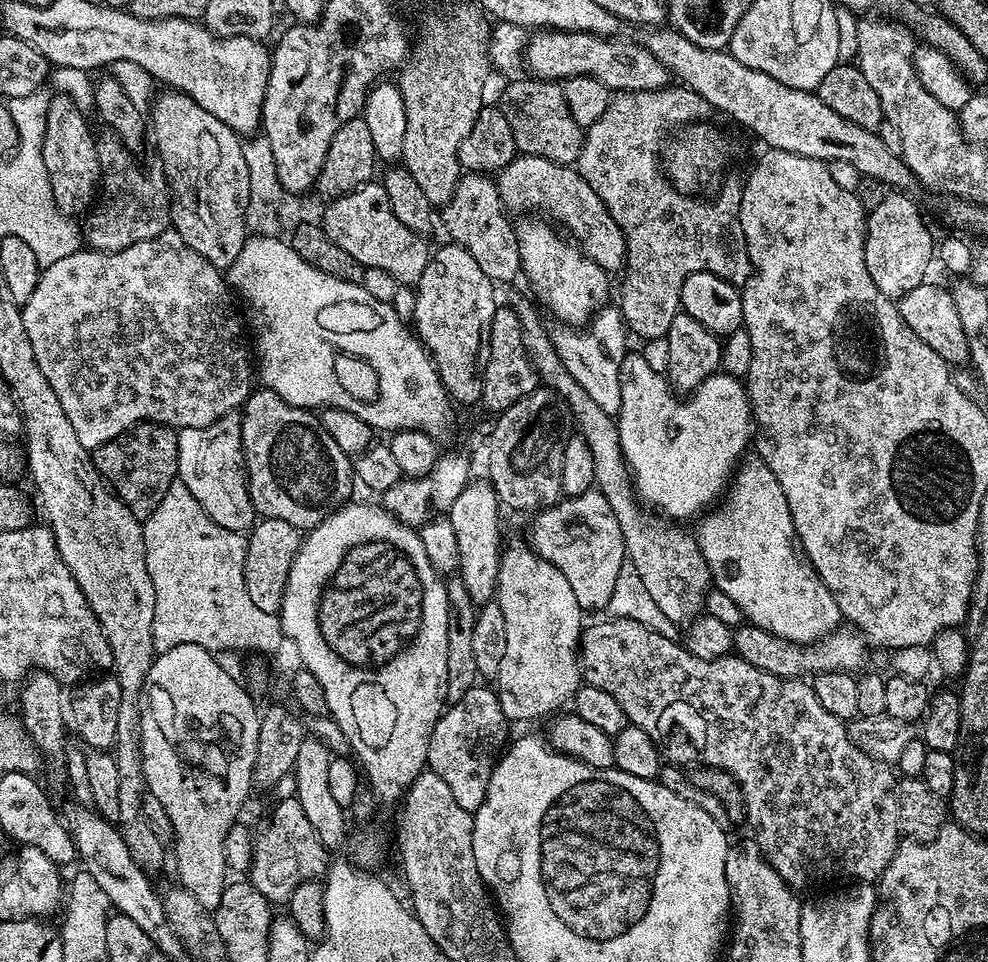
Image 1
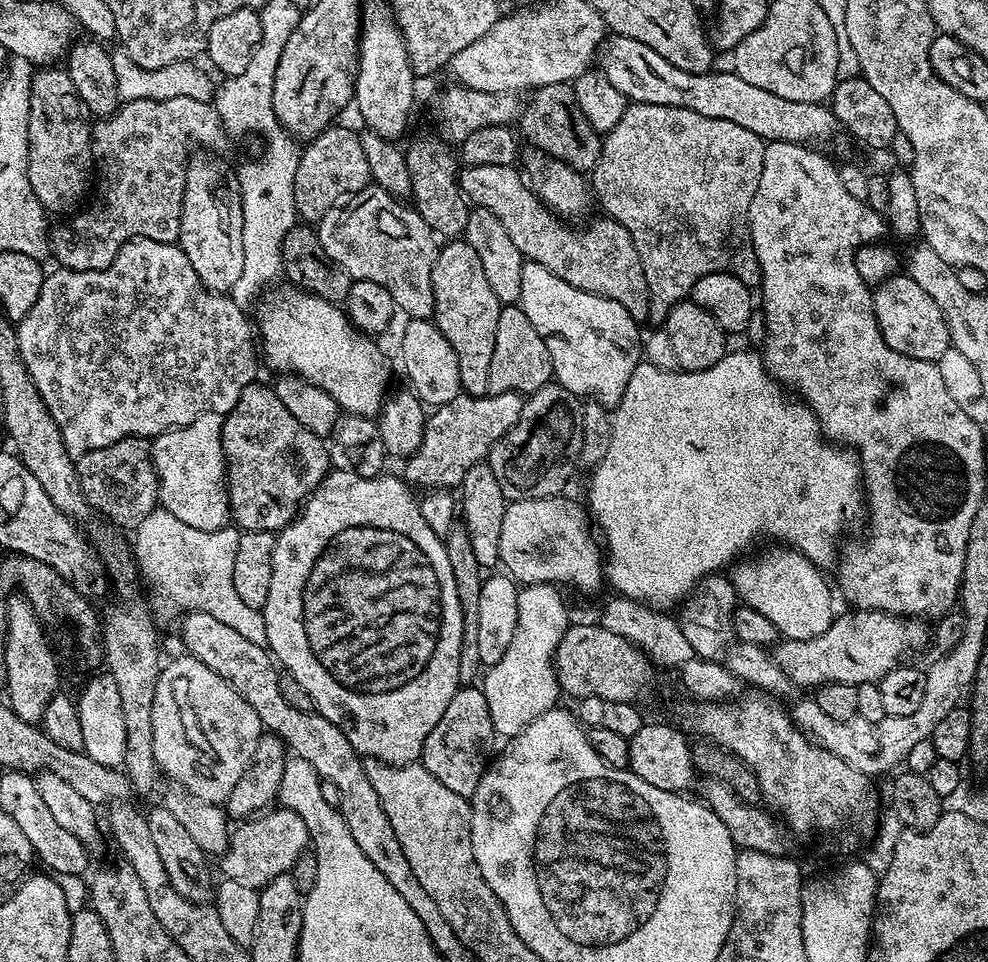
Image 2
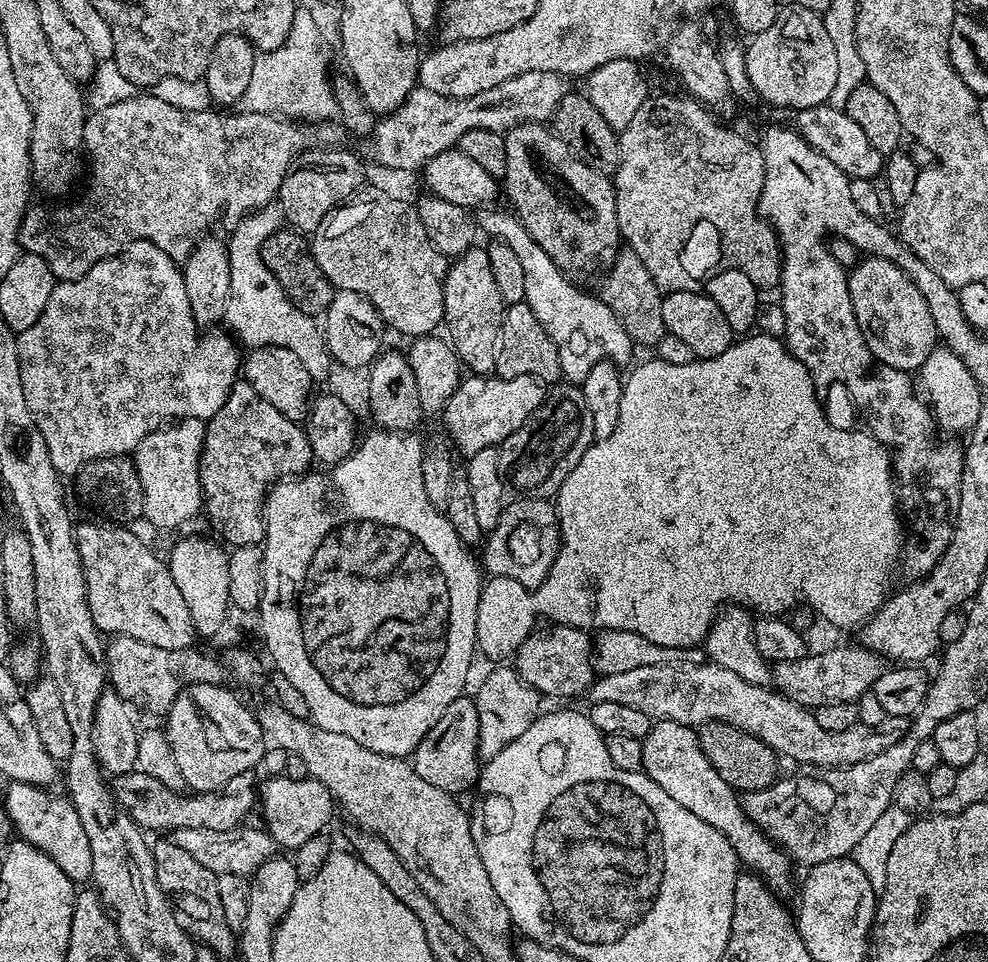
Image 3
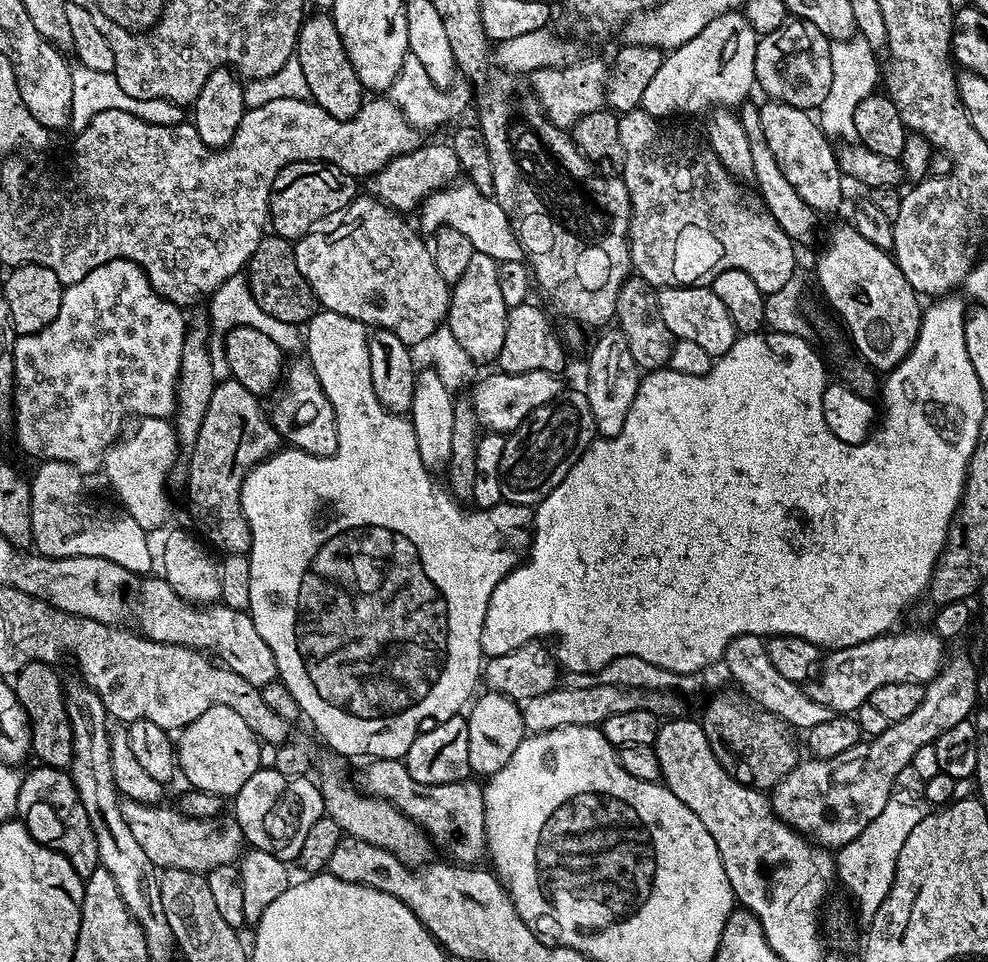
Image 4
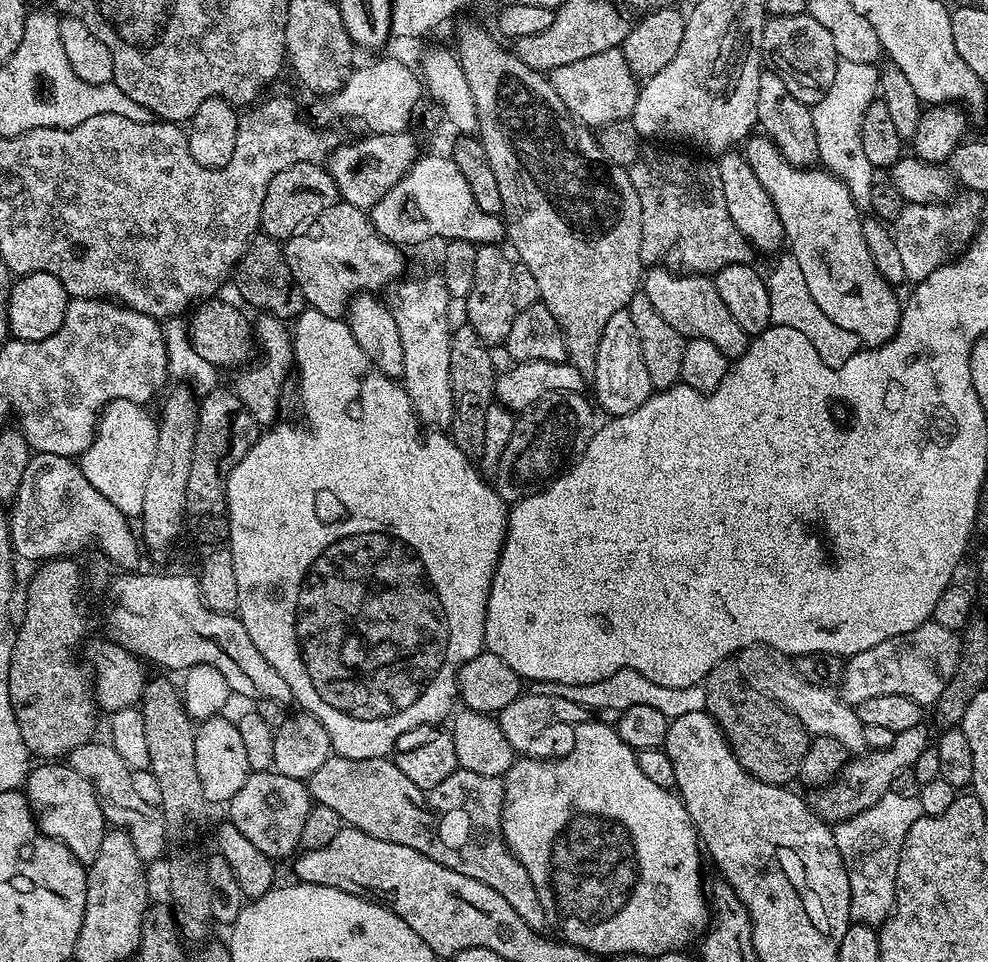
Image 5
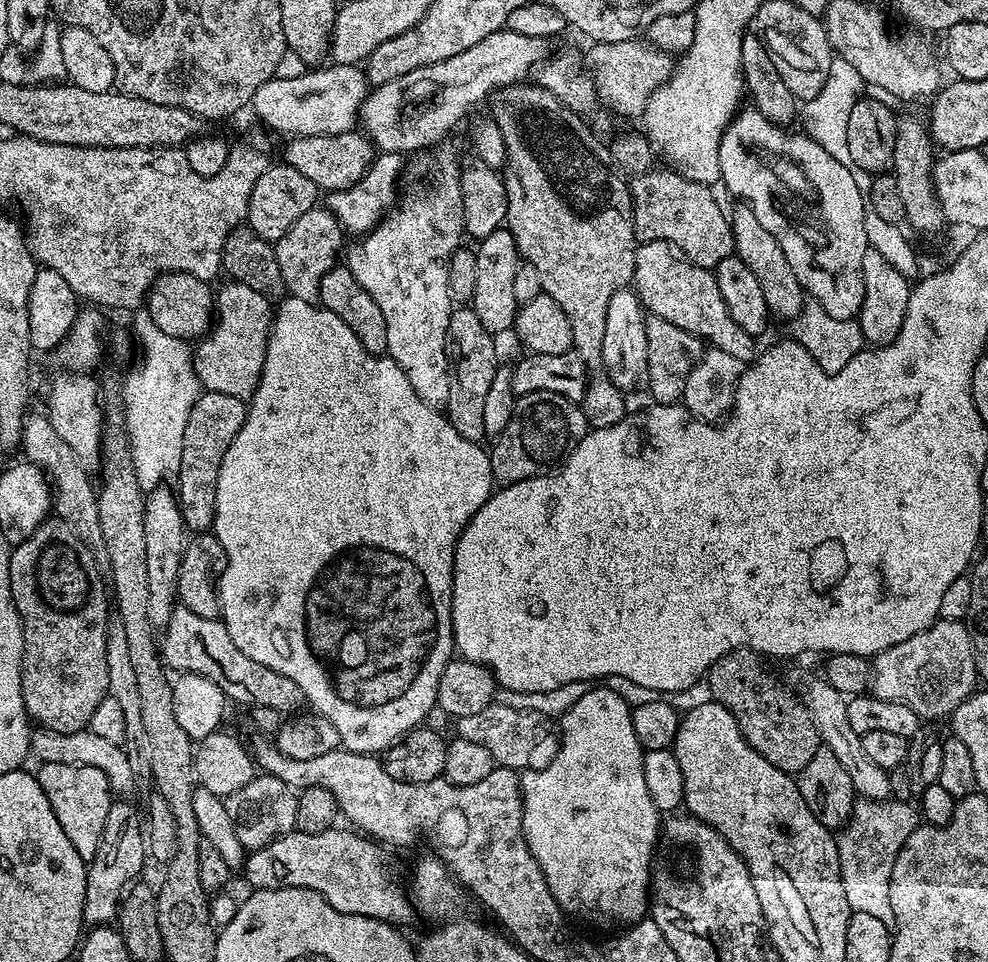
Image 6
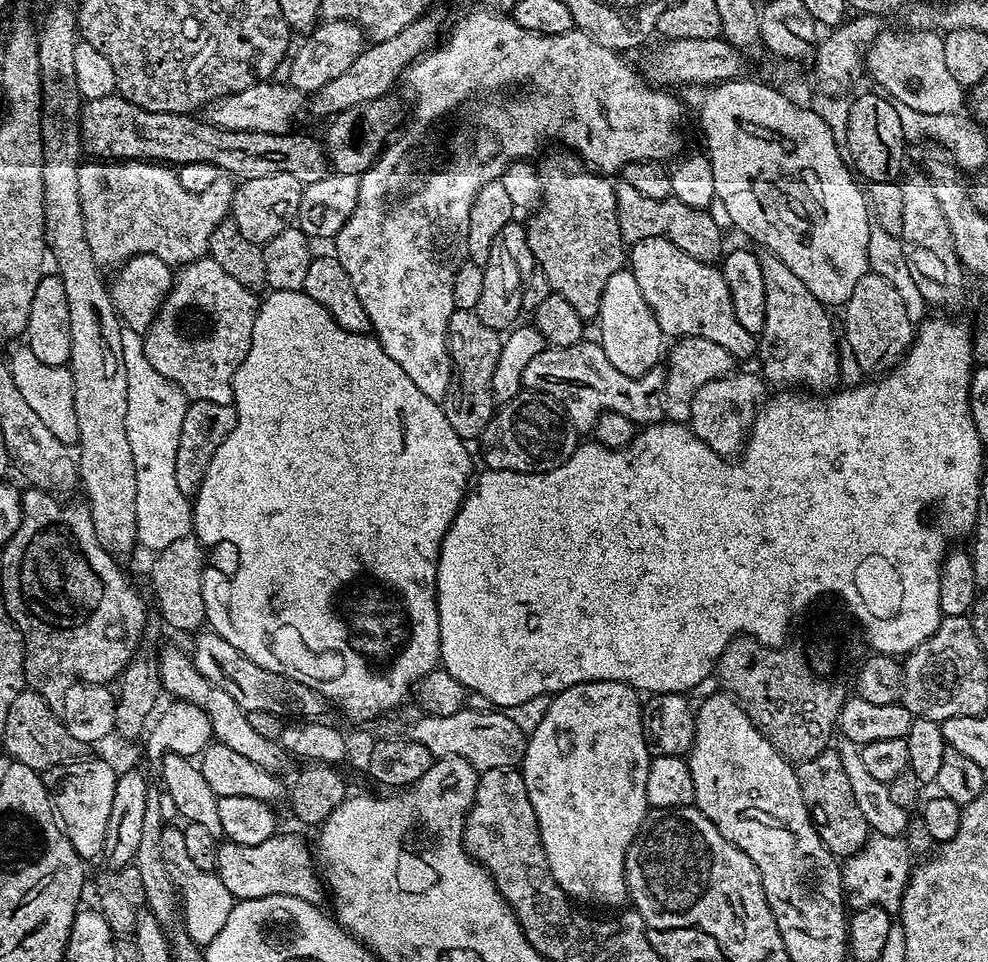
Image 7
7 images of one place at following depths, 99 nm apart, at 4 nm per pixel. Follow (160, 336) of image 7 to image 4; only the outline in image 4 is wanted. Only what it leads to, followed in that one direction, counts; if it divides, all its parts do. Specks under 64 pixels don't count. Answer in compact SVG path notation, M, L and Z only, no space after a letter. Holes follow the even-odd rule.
M300 358L287 365L282 383L275 393L270 419L278 430L281 439L291 447L315 456L332 456L338 446L338 426L334 406L330 406L330 398L322 390L312 365L307 359Z

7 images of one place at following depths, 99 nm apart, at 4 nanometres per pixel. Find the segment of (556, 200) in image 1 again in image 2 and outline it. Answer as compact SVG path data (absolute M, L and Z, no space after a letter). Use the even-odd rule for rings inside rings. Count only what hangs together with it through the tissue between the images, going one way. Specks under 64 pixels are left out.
M469 164L461 167L458 172L460 189L464 191L465 197L475 207L490 210L498 222L502 222L502 227L506 229L506 234L518 246L518 250L524 255L525 261L533 260L546 270L558 274L562 282L570 282L578 290L586 290L590 294L598 294L602 298L610 298L618 302L621 306L626 306L630 314L637 322L648 320L648 283L646 274L642 266L642 258L638 254L638 246L634 246L634 238L630 238L630 230L622 226L611 216L601 215L601 220L596 220L593 224L588 224L579 232L572 228L571 223L565 222L551 209L546 207L535 192L532 191L527 179L522 175L519 167L507 164L506 166L474 166Z

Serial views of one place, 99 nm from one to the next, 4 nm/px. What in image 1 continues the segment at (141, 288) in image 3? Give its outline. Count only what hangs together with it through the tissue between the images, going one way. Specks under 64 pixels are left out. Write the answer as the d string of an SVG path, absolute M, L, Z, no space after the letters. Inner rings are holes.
M175 230L158 234L158 238L150 238L146 242L134 242L134 246L126 246L126 250L117 252L97 252L81 250L70 254L70 258L61 258L58 262L47 265L38 278L38 286L34 286L34 294L22 306L26 334L30 337L30 346L34 346L34 358L38 362L38 370L46 374L46 382L50 382L50 390L58 394L58 402L62 402L62 410L66 410L66 418L70 418L70 426L74 426L74 434L78 434L78 442L89 450L102 446L118 434L130 430L136 424L166 424L173 430L182 428L205 428L228 412L235 412L248 399L254 388L254 372L250 367L250 352L244 349L244 340L240 337L242 320L236 317L236 308L232 305L233 293L225 273L215 268L198 250L190 250L186 242Z

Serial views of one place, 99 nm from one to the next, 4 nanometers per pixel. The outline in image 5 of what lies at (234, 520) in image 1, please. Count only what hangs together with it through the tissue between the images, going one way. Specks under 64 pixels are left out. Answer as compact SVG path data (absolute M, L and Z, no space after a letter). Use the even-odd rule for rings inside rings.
M129 400L107 404L96 425L96 437L78 460L82 474L86 474L86 482L90 482L102 498L110 498L110 502L114 502L114 506L129 518L138 518L142 514L146 478L154 463L154 450L158 450L158 420L148 410L145 405Z

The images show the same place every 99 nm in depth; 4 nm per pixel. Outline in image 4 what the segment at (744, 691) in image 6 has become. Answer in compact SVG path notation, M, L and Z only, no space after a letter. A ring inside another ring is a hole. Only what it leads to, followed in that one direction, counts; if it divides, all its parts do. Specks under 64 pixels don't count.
M724 692L705 706L704 716L699 717L699 722L706 734L706 742L710 742L714 758L718 758L725 772L735 780L748 788L771 790L798 763L796 744L792 741L793 729L773 712L766 712L747 699L736 696Z

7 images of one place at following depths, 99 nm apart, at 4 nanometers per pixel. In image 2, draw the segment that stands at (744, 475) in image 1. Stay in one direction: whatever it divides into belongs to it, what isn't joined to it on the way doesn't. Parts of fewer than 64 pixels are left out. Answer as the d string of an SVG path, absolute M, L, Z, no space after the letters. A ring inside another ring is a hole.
M772 547L776 548L766 549L761 556L756 556L753 560L741 559L731 569L730 579L737 597L758 610L758 614L770 618L770 622L778 626L781 637L789 640L809 640L822 634L834 619L832 592L824 581L825 573L812 564L810 558L806 558L794 548Z

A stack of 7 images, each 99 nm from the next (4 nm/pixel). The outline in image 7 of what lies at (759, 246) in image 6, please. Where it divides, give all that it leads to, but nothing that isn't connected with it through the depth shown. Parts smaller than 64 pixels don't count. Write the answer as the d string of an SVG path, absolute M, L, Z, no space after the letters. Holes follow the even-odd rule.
M764 252L760 265L762 282L766 285L766 322L758 337L758 361L764 367L763 379L769 385L799 386L816 394L835 389L836 379L840 380L842 376L841 349L836 348L838 332L832 329L829 309L806 290L802 278L773 252Z

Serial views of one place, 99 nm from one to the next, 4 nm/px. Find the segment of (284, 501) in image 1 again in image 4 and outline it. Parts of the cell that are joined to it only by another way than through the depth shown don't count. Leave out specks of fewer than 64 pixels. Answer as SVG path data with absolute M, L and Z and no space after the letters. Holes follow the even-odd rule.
M231 378L221 379L216 385L214 394L210 394L210 402L206 406L206 418L202 418L202 430L198 430L196 444L190 449L192 456L188 460L188 512L196 523L195 531L209 545L211 543L220 554L242 556L252 547L252 535L246 522L246 514L242 510L240 495L244 479L248 471L256 465L281 451L282 439L273 426L269 413L260 409L261 401L242 382Z

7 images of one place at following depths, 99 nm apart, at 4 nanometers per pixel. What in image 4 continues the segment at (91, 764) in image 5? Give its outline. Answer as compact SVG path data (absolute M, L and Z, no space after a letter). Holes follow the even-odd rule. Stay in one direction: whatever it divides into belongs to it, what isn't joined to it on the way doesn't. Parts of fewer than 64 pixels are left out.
M121 799L122 818L126 818L126 826L142 846L146 858L155 864L157 869L177 868L207 874L214 866L236 864L246 848L244 834L235 818L213 818L196 820L192 816L181 814L175 807L164 808L155 804Z

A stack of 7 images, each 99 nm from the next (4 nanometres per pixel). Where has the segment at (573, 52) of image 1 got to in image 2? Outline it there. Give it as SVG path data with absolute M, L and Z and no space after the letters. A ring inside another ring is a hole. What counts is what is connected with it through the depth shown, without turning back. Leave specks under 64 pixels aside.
M615 34L605 39L598 53L598 68L610 83L633 104L654 106L678 106L694 110L694 114L706 114L706 118L722 118L735 122L745 130L754 130L765 142L781 140L791 144L820 146L823 140L841 131L831 107L827 103L790 102L790 98L778 98L770 90L750 86L746 78L737 76L735 71L687 72L678 70L674 62L662 58L658 50L650 50L643 42L634 42Z

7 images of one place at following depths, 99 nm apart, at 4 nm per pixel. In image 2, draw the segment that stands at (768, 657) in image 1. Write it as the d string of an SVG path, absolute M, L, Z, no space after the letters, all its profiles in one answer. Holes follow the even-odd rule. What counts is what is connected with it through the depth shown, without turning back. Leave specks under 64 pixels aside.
M865 608L847 610L835 617L832 624L823 632L809 640L789 640L781 639L779 643L771 649L772 659L782 666L782 674L790 678L793 685L809 690L815 689L821 684L833 684L842 682L843 684L875 684L890 670L901 667L903 656L908 656L911 652L916 652L919 648L929 647L930 628L923 619L905 618L903 616L891 616L889 612L875 612Z

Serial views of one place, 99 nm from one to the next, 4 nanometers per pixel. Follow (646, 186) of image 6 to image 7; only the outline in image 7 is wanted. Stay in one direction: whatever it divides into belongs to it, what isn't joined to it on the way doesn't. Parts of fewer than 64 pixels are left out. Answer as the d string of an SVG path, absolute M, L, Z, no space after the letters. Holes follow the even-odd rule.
M623 182L616 184L616 209L625 245L634 245L642 238L665 236L667 240L674 242L674 246L678 246L678 250L690 254L690 258L698 258L698 262L716 264L721 259L720 228L711 216L711 211L691 208L675 198L646 198L646 194L638 194L634 186Z

